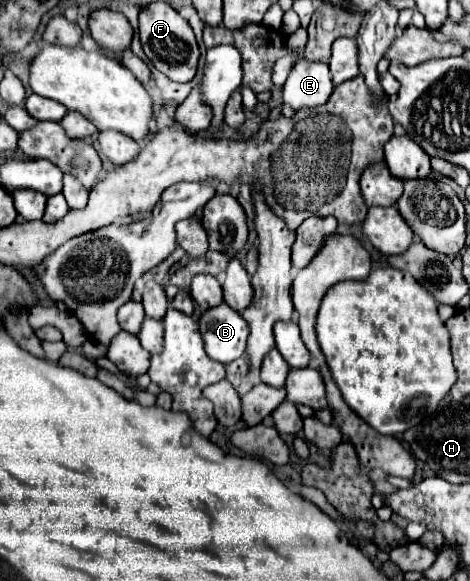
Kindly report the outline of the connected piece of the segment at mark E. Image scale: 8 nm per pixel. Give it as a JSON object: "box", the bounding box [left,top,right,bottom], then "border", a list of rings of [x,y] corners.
{"box":[282,59,332,111],"border":[[[300,59],[282,87],[282,103],[294,111],[314,109],[328,103],[332,89],[332,75],[326,63]]]}

